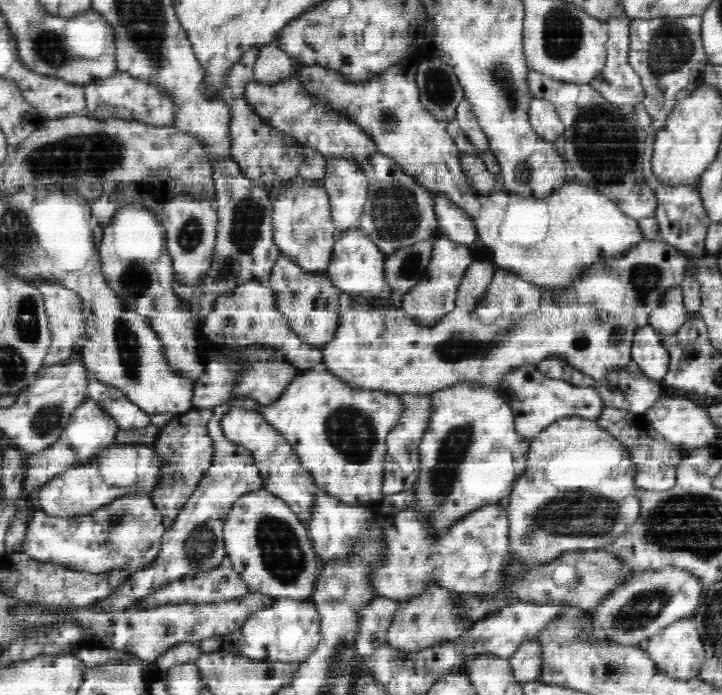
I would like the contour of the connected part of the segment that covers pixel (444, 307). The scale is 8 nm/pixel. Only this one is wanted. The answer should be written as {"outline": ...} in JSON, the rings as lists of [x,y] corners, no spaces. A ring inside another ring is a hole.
{"outline":[[[438,234],[435,238],[432,258],[423,280],[400,299],[403,312],[412,317],[416,324],[422,326],[436,325],[438,321],[444,319],[444,316],[456,309],[455,300],[458,288],[462,283],[464,274],[474,262],[468,245],[457,244],[443,234]]]}

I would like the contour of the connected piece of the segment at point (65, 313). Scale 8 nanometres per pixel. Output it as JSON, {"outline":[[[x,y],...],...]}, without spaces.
{"outline":[[[49,281],[40,283],[40,294],[44,299],[45,312],[51,334],[50,348],[43,364],[62,364],[66,360],[72,360],[72,356],[80,356],[80,359],[82,359],[87,337],[87,322],[84,321],[84,306],[83,301],[80,300],[79,293],[65,288],[62,284]]]}

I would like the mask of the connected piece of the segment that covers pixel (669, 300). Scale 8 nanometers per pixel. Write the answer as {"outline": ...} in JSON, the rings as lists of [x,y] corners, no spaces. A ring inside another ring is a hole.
{"outline":[[[679,285],[672,287],[660,299],[660,308],[651,313],[650,326],[661,336],[675,335],[689,318],[690,313],[683,304],[682,290]]]}

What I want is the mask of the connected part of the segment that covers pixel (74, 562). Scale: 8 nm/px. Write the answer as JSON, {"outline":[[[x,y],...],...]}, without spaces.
{"outline":[[[130,493],[80,516],[48,516],[44,511],[35,511],[24,540],[16,551],[34,560],[56,562],[66,568],[86,572],[126,568],[134,573],[158,556],[166,528],[162,513],[152,504],[150,493]]]}

